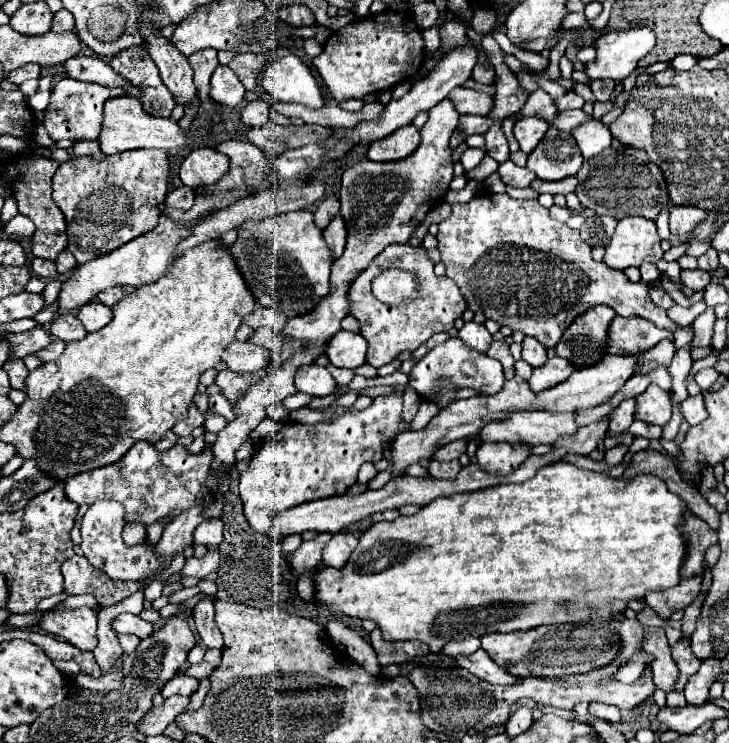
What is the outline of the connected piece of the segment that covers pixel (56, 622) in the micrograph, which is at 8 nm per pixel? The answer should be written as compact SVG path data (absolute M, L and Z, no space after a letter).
M92 608L48 612L38 626L42 632L58 636L82 652L96 648L96 614Z

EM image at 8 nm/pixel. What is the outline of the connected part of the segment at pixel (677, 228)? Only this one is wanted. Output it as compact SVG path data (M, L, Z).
M672 206L670 208L670 232L676 236L686 236L704 218L706 218L706 210L702 210L702 208Z

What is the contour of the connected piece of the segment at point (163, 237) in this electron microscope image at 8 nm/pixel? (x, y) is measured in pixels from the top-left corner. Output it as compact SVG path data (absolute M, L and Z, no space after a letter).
M160 216L160 222L154 230L138 236L136 240L130 240L122 248L116 248L96 260L90 260L88 264L76 266L74 272L62 282L62 288L58 292L58 308L62 312L70 312L74 308L80 308L96 298L98 292L112 288L112 286L132 286L140 288L144 284L152 284L152 280L158 280L172 264L174 260L174 248L180 240L190 236L190 228L182 228L174 224L168 216Z

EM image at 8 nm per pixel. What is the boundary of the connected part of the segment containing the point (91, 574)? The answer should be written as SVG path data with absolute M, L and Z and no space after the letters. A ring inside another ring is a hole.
M72 556L68 562L64 562L62 574L66 594L92 594L100 606L118 604L144 588L142 582L108 580L108 576L104 576L104 572L96 572L96 568L92 568L84 556Z

